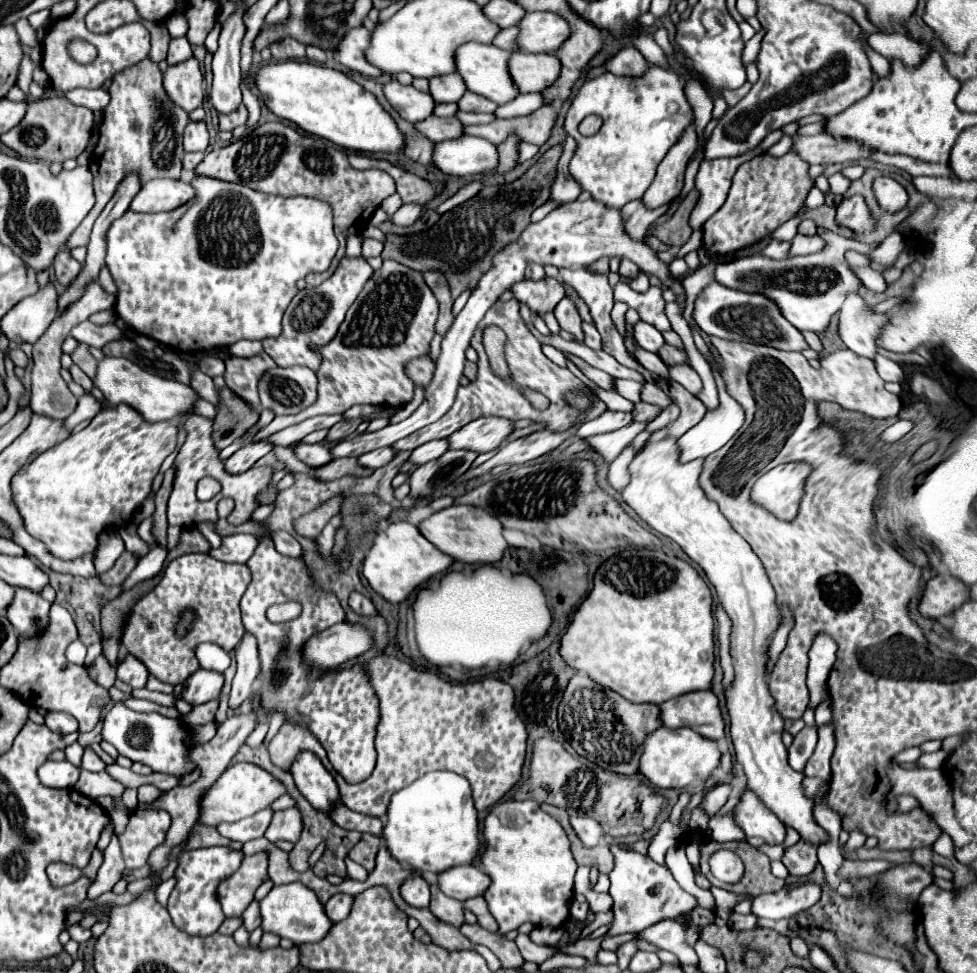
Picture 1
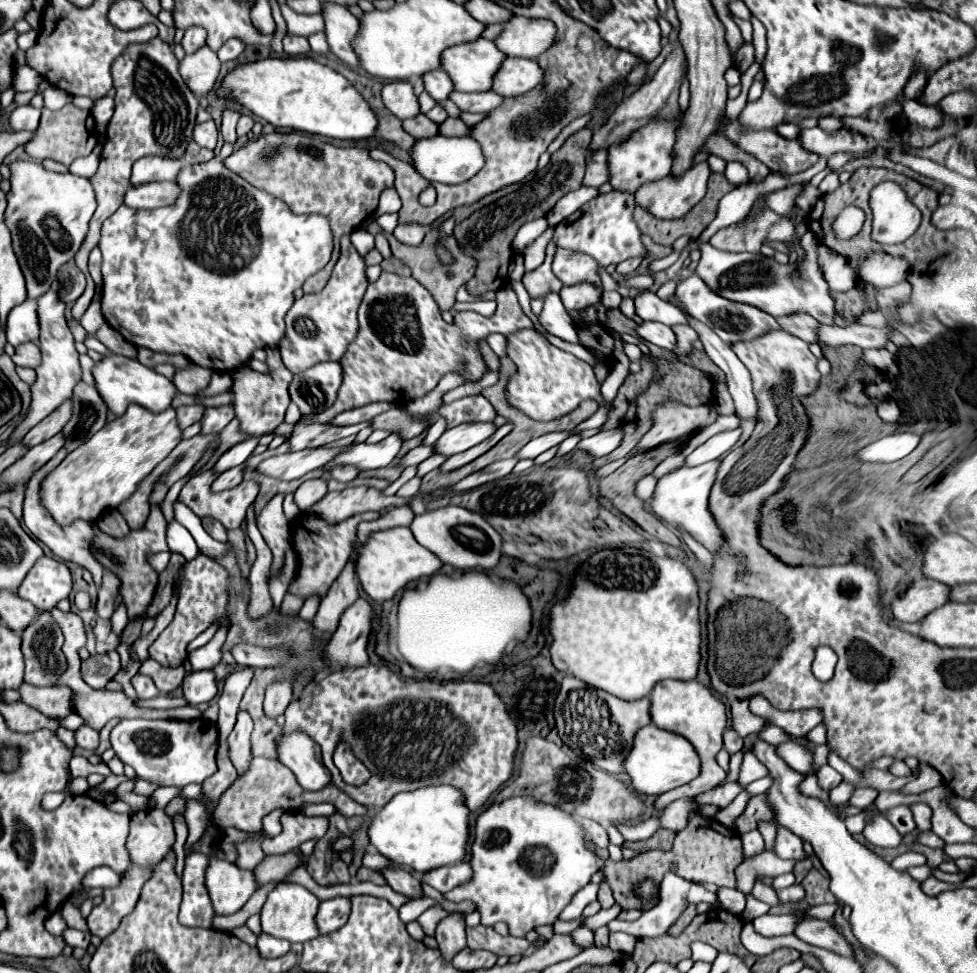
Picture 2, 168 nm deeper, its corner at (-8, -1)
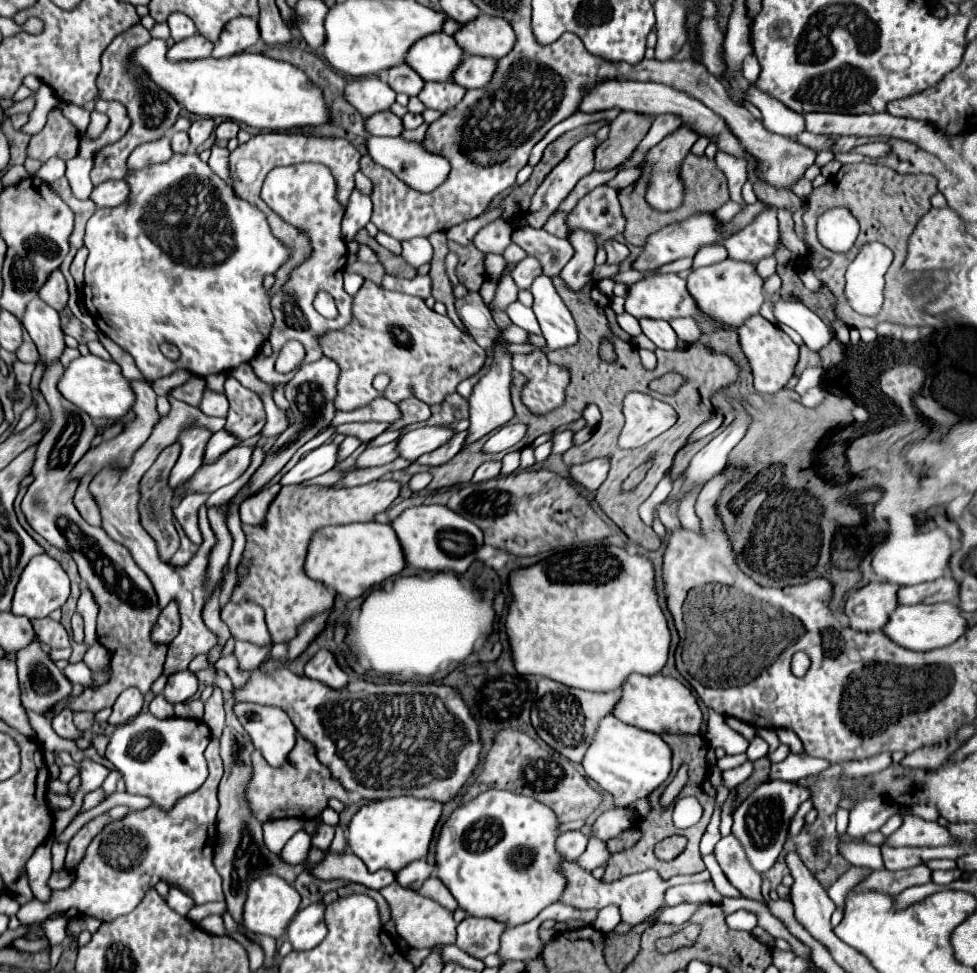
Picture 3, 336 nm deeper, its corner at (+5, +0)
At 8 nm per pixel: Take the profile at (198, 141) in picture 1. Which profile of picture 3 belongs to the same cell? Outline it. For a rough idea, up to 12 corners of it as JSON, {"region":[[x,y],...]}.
{"region":[[199,118],[189,128],[191,144],[201,146],[215,130],[211,118]]}

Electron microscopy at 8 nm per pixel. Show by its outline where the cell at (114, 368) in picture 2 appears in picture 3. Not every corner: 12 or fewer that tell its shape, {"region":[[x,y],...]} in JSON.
{"region":[[93,354],[65,368],[57,388],[97,418],[119,420],[135,400],[115,362]]}

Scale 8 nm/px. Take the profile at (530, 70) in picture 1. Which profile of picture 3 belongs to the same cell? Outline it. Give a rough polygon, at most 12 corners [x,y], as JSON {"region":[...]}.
{"region":[[465,56],[451,80],[463,88],[483,88],[495,60]]}

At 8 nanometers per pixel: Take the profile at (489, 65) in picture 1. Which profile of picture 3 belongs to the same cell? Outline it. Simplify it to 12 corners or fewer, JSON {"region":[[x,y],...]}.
{"region":[[445,32],[419,38],[405,54],[425,82],[451,80],[463,50]]}

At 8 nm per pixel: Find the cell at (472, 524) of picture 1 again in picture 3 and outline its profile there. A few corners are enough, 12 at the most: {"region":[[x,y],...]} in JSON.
{"region":[[437,504],[391,526],[407,566],[463,574],[483,544],[473,522]]}

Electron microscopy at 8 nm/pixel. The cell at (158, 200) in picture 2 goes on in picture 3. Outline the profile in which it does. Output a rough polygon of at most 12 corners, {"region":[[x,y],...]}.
{"region":[[107,180],[89,196],[97,208],[127,200],[125,180]]}

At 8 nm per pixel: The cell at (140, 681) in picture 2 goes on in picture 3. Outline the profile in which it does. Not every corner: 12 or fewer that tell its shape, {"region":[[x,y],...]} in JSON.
{"region":[[127,688],[107,720],[121,726],[135,718],[143,706],[143,694]]}

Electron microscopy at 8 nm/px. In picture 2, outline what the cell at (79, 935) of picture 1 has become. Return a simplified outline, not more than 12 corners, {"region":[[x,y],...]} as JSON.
{"region":[[70,899],[58,911],[68,927],[90,933],[82,913]]}

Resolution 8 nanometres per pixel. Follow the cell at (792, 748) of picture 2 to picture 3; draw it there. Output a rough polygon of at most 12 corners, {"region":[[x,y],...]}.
{"region":[[763,738],[749,740],[747,758],[753,762],[767,754],[769,746]]}

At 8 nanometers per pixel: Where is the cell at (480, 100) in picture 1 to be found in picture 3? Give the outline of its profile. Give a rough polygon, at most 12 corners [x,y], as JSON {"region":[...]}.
{"region":[[425,82],[417,98],[425,108],[445,112],[459,104],[465,88]]}

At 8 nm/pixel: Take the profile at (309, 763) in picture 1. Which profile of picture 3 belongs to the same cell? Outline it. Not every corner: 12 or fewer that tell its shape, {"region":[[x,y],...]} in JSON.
{"region":[[237,702],[233,712],[271,766],[287,762],[295,726],[281,708]]}

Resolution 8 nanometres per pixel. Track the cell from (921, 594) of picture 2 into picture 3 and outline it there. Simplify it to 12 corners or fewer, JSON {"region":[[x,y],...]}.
{"region":[[867,584],[845,602],[849,626],[877,632],[893,612],[897,584]]}

